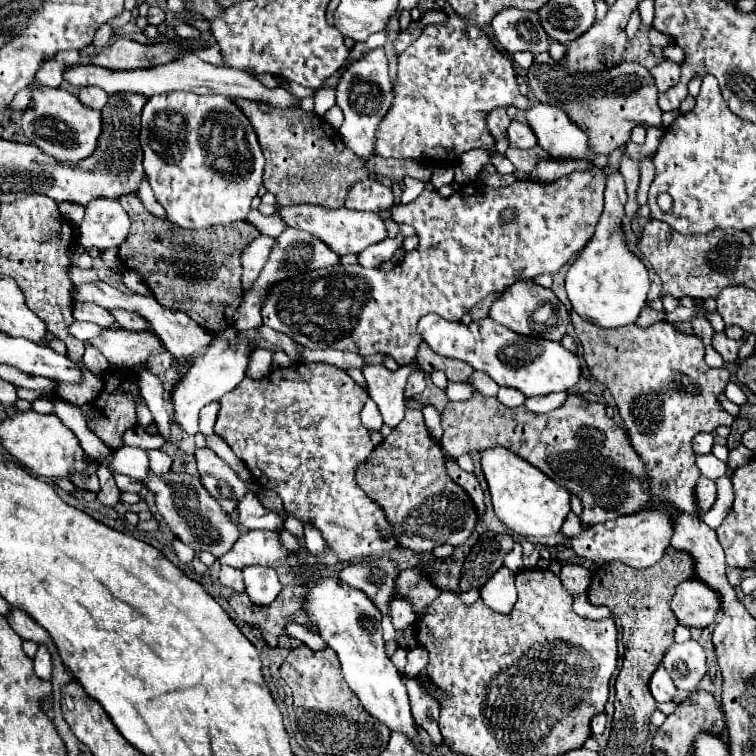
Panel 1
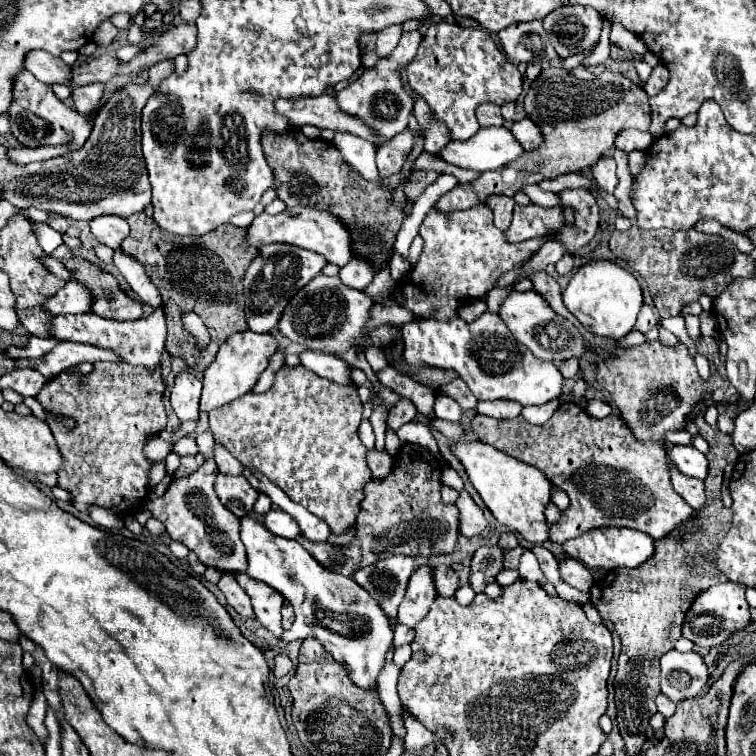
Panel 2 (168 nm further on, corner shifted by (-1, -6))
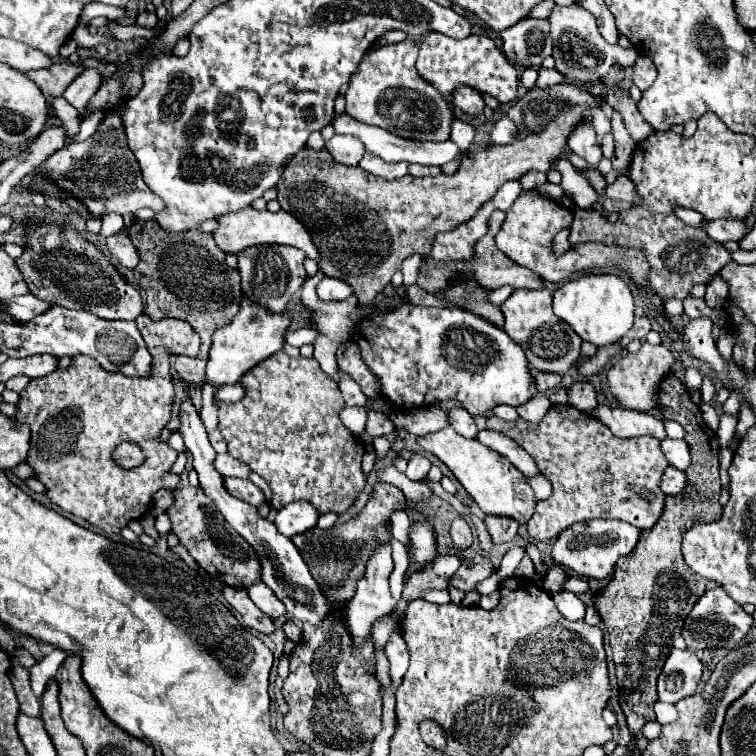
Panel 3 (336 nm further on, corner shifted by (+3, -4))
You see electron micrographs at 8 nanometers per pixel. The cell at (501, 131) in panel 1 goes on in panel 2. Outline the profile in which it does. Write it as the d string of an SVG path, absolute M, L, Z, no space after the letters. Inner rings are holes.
M490 102L478 106L476 118L478 118L478 124L480 126L502 126L504 124L504 118L500 114L500 108L494 106L494 104L490 104Z

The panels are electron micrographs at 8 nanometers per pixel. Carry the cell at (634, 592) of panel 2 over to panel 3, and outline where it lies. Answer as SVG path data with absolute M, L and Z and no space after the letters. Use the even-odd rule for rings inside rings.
M670 374L666 384L662 384L662 396L658 400L664 410L664 418L676 420L686 428L686 442L690 444L692 464L686 470L688 486L684 494L666 496L666 508L656 526L650 532L640 534L638 548L618 560L612 580L604 590L594 594L596 610L610 634L610 648L614 652L620 706L626 716L628 730L636 734L648 720L654 720L654 702L656 696L656 678L670 654L672 642L680 636L686 616L698 598L716 586L716 582L698 576L686 568L682 558L682 534L704 522L716 522L722 518L724 506L718 504L720 498L720 478L718 478L718 436L708 426L700 422L698 406L692 402L688 390L682 382Z

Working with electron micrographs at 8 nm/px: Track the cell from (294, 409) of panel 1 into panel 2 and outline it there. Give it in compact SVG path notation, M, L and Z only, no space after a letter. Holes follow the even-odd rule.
M282 366L282 368L276 372L276 376L274 376L272 388L266 390L264 394L248 392L248 394L244 394L242 398L234 400L234 402L228 402L226 406L214 408L214 410L210 412L210 430L214 432L214 440L216 440L216 442L224 444L224 446L228 448L228 452L230 452L242 466L248 466L248 468L254 468L254 470L262 472L262 474L268 476L274 484L278 484L278 486L286 492L286 496L288 496L290 500L294 500L296 504L302 504L302 506L304 506L306 510L310 510L314 516L322 518L322 520L330 526L330 530L332 530L334 534L342 534L342 532L346 532L350 526L356 524L356 514L358 514L358 510L360 510L360 502L362 502L362 496L364 496L364 486L366 486L366 482L372 478L370 468L368 468L368 464L366 464L366 452L368 452L368 450L364 448L364 444L362 444L360 438L358 438L358 426L360 426L360 422L362 422L362 404L360 404L356 386L338 386L338 384L334 384L334 382L330 382L330 380L326 380L326 378L322 378L322 376L314 374L314 372L310 372L310 370L306 370L304 366Z

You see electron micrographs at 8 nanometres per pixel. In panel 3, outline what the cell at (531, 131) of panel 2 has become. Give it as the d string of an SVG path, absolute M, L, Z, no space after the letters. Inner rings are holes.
M502 116L494 124L490 138L492 138L492 144L512 144L514 140L518 140L518 128L508 116Z

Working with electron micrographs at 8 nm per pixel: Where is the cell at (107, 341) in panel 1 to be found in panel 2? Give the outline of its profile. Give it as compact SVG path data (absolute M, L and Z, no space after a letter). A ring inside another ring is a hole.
M62 342L56 344L50 352L46 352L40 358L18 358L14 362L16 368L30 368L40 372L46 378L54 378L56 374L80 364L80 362L98 362L98 360L108 360L108 362L122 362L118 354L112 350L102 350L90 344L78 344L78 342Z

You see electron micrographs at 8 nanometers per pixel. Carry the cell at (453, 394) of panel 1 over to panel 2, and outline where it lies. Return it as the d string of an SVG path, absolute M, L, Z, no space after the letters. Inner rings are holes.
M492 400L492 402L478 402L476 412L490 416L490 418L516 418L520 416L522 406L518 402L510 402L510 400Z

